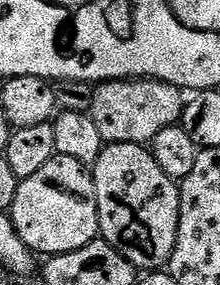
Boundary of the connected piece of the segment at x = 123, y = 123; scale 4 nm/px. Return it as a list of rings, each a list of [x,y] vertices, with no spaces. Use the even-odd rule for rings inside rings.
[[[108,80],[94,89],[90,117],[100,129],[103,141],[112,144],[149,145],[160,130],[173,128],[182,119],[183,89],[159,80]]]

